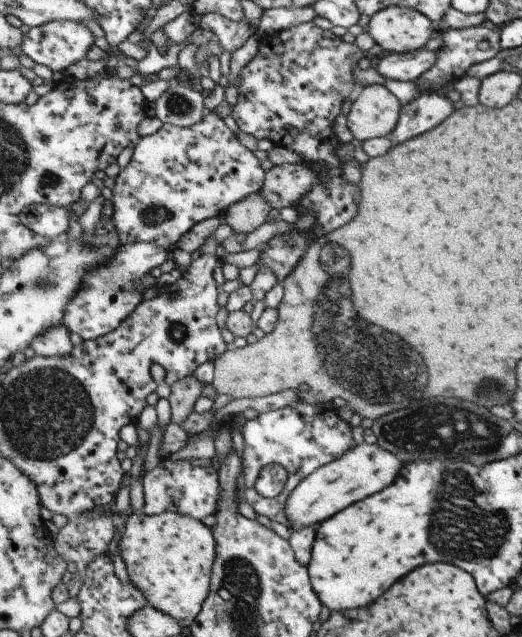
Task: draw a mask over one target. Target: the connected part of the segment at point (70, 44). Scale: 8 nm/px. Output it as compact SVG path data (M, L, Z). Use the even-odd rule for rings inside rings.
M66 20L45 23L40 27L30 27L27 34L24 34L21 49L35 63L43 64L51 71L64 73L67 66L87 58L93 44L95 44L95 37L85 24L81 21Z

